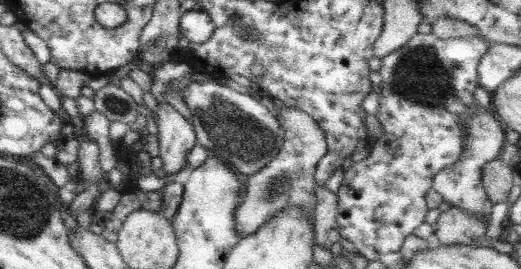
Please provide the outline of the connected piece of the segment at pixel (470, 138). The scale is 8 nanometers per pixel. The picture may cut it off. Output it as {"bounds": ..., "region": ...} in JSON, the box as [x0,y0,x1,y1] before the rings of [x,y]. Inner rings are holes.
{"bounds":[432,104,505,218],"region":[[[477,104],[477,111],[459,115],[461,119],[461,130],[463,131],[463,148],[460,157],[446,169],[438,172],[433,179],[432,189],[438,192],[444,202],[451,206],[461,207],[469,213],[481,213],[488,218],[493,203],[488,200],[481,180],[482,166],[487,161],[499,158],[504,147],[505,126],[491,112]]]}

